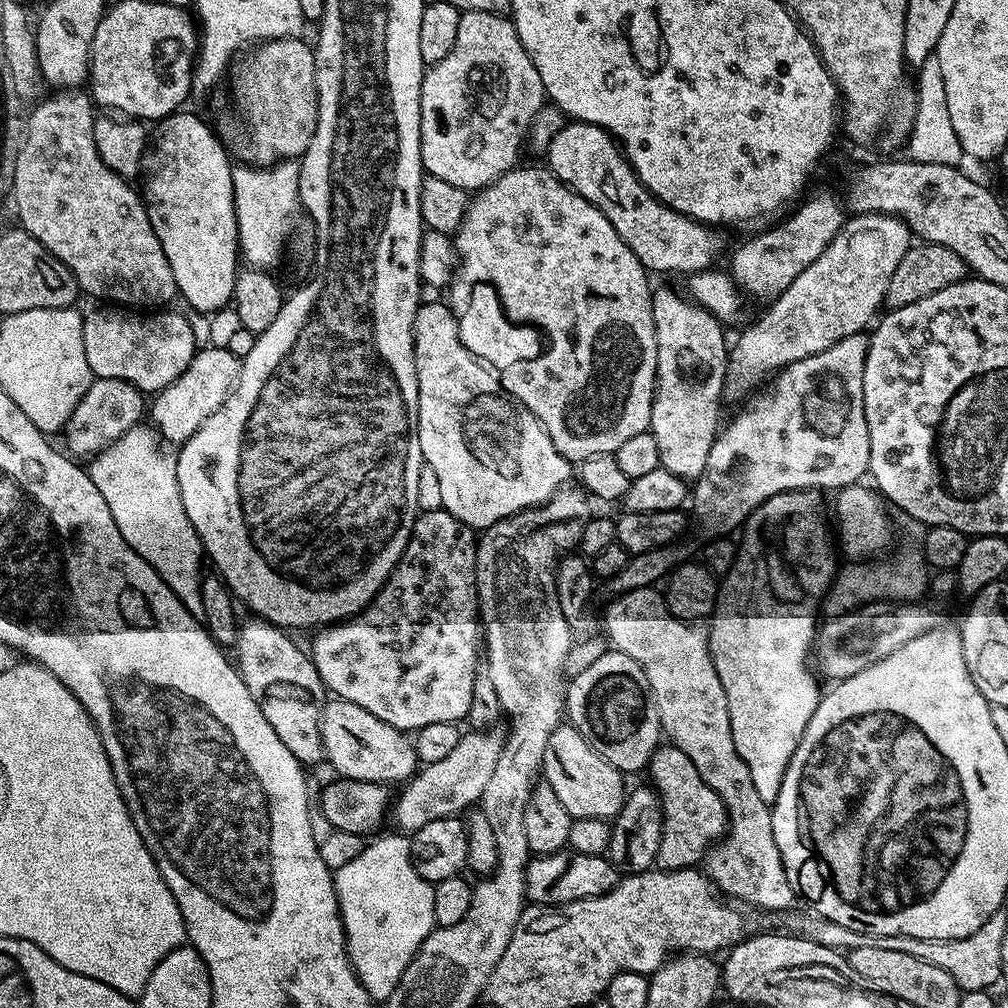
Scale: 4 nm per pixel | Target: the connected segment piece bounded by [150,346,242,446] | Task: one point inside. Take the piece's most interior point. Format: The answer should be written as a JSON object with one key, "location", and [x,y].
{"location":[179,410]}

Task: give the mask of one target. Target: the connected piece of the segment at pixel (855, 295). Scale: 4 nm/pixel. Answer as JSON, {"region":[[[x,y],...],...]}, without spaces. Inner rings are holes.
{"region":[[[865,212],[845,219],[834,242],[786,286],[782,295],[771,301],[769,312],[762,313],[760,320],[737,338],[736,344],[734,340],[728,353],[725,397],[736,400],[763,376],[771,377],[787,364],[810,358],[810,354],[850,338],[850,334],[864,332],[881,311],[890,274],[906,258],[913,243],[912,232],[899,216]]]}

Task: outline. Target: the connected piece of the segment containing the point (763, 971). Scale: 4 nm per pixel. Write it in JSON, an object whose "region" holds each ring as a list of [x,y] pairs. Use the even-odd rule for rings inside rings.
{"region":[[[791,931],[767,932],[741,940],[740,943],[732,945],[727,949],[722,960],[722,988],[732,996],[746,996],[752,989],[752,984],[759,980],[767,980],[775,972],[782,970],[794,970],[795,968],[807,968],[820,970],[829,968],[841,981],[852,982],[857,979],[854,970],[850,966],[847,955],[839,948],[822,946],[822,942],[814,942],[808,936],[793,934]]]}

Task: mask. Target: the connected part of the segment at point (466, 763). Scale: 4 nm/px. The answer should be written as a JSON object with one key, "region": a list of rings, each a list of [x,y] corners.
{"region":[[[500,726],[487,730],[465,731],[460,737],[458,746],[454,746],[454,751],[447,758],[441,758],[440,761],[433,764],[423,765],[413,775],[412,779],[399,789],[399,791],[401,790],[400,797],[397,800],[395,797],[394,812],[396,808],[396,824],[400,827],[397,829],[401,833],[411,834],[419,830],[422,826],[426,826],[426,822],[434,822],[443,816],[454,816],[463,813],[475,805],[472,804],[475,800],[476,803],[483,801],[486,786],[490,782],[490,777],[494,774],[494,766],[498,766],[498,758],[504,749],[505,735],[505,729]]]}

